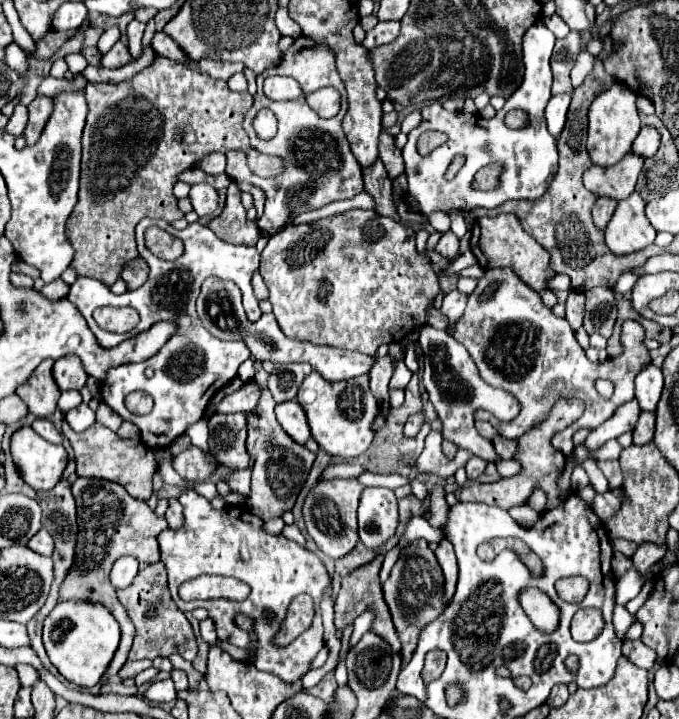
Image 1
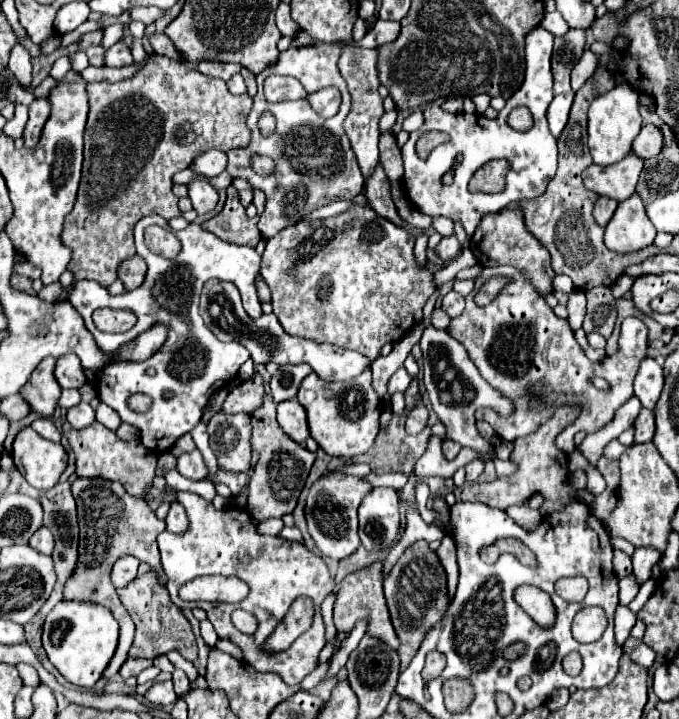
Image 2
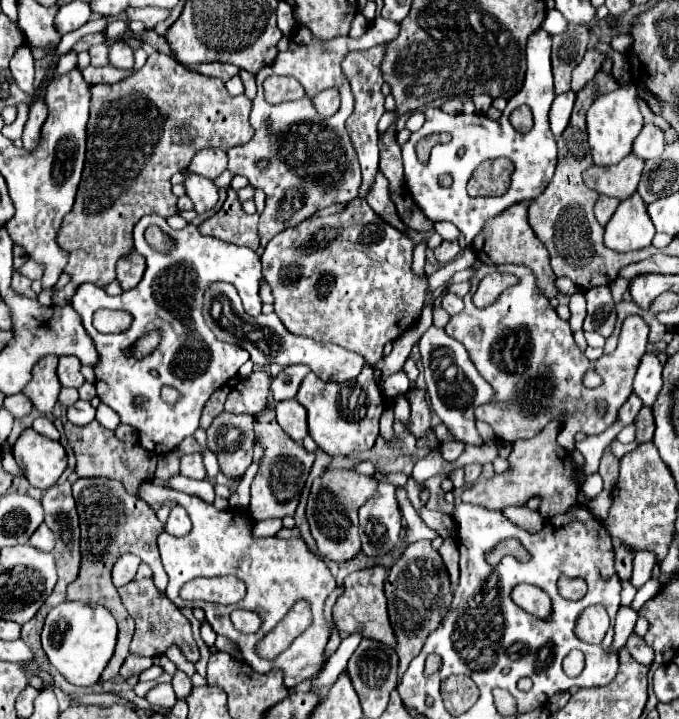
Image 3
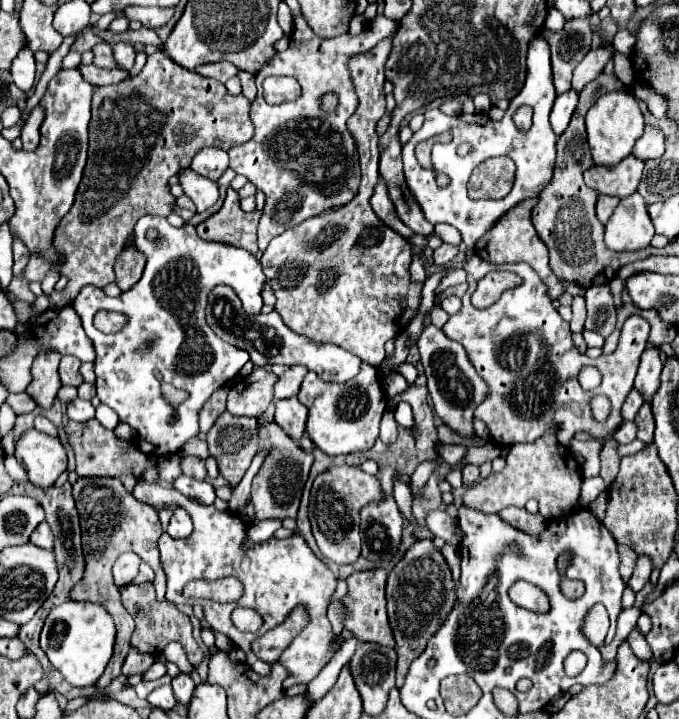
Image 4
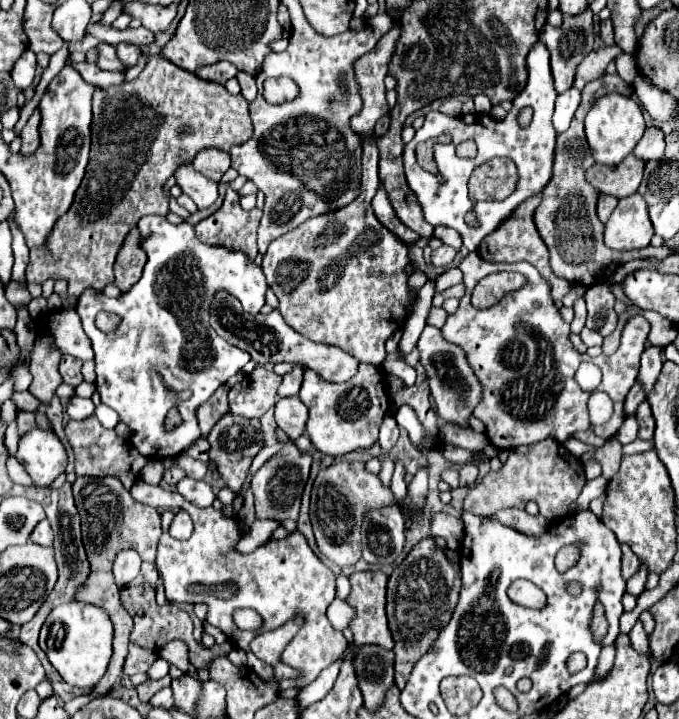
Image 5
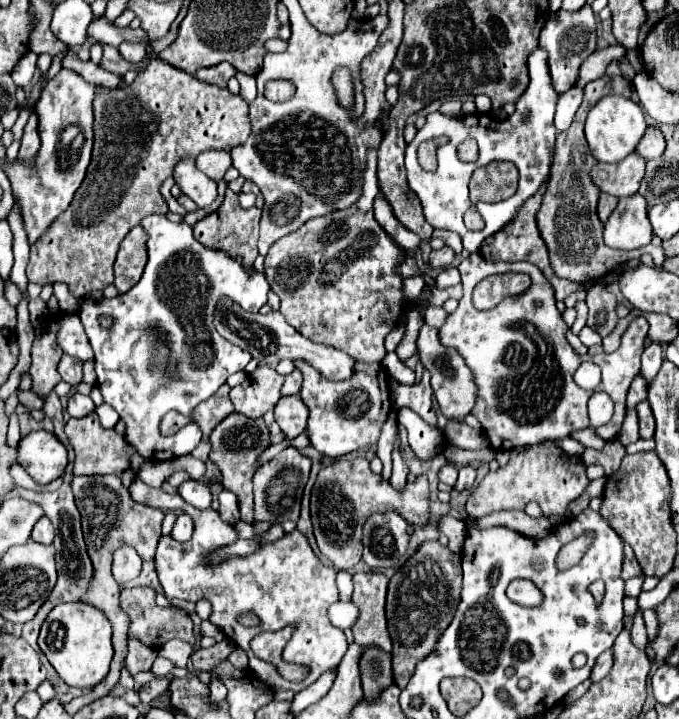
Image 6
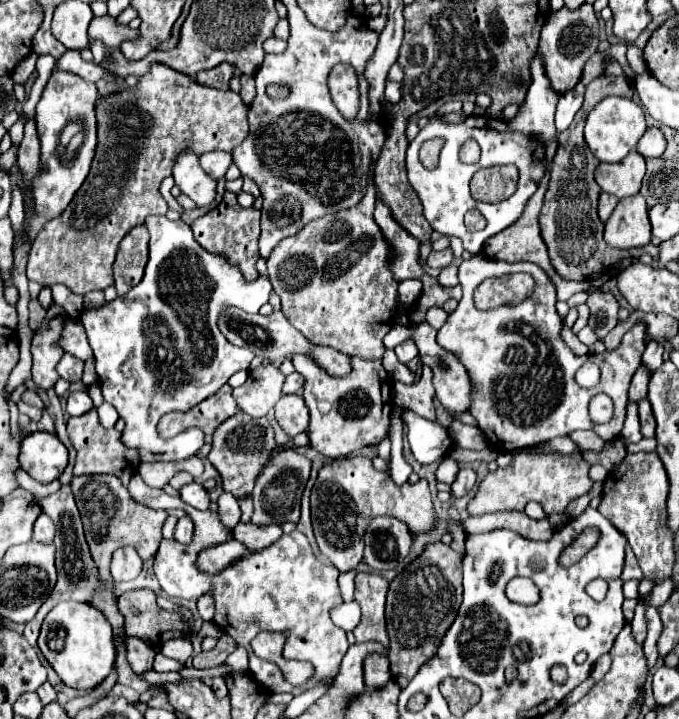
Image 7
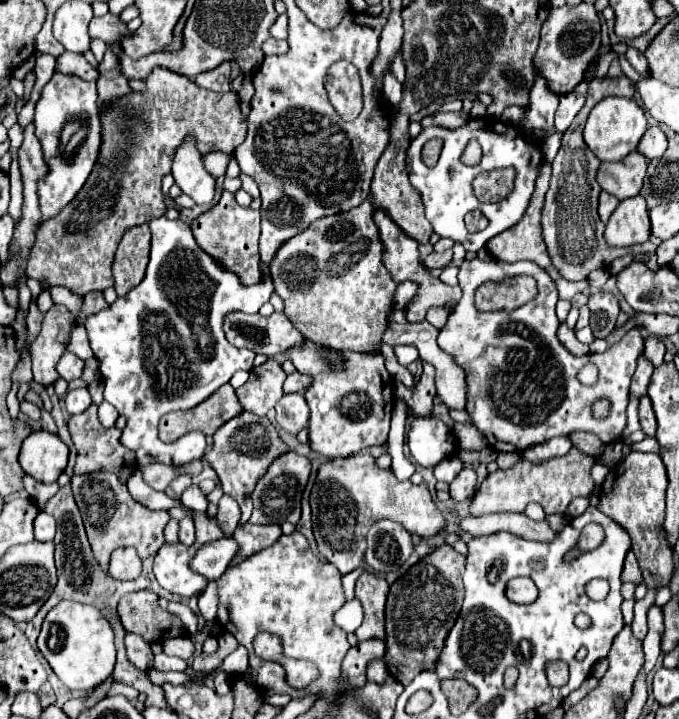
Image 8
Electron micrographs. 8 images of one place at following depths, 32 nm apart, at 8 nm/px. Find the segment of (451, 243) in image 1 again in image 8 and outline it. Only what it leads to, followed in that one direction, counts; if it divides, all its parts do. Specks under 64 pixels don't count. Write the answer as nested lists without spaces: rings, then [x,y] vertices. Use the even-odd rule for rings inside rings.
[[[448,250],[448,252],[442,252],[442,254],[438,254],[438,252],[432,252],[430,256],[426,256],[426,260],[424,260],[424,266],[428,268],[428,270],[442,270],[442,268],[446,268],[448,264],[452,262],[452,250]]]

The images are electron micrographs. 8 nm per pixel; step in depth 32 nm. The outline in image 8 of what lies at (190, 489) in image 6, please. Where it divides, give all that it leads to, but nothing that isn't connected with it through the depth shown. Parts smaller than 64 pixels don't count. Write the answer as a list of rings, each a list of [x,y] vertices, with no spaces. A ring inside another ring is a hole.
[[[190,486],[184,494],[182,494],[182,504],[186,508],[190,508],[192,512],[206,512],[206,506],[208,506],[208,500],[206,496],[200,492],[198,486]]]

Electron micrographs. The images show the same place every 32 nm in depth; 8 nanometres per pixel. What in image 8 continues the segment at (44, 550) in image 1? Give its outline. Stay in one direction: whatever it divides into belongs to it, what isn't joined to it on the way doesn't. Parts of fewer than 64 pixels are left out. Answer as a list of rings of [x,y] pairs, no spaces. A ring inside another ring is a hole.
[[[38,512],[38,518],[34,520],[34,536],[40,542],[48,542],[52,540],[56,534],[56,522],[54,516],[46,514],[46,512]]]

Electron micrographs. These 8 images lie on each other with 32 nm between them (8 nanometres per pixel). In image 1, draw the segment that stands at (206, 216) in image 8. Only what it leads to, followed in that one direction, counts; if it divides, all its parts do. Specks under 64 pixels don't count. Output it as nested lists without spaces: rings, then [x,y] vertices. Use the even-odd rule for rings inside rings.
[[[232,182],[228,186],[228,198],[226,206],[220,216],[210,220],[206,224],[220,240],[232,242],[232,244],[244,244],[244,246],[256,246],[260,238],[260,230],[256,226],[256,220],[246,218],[246,210],[240,202],[240,190]]]

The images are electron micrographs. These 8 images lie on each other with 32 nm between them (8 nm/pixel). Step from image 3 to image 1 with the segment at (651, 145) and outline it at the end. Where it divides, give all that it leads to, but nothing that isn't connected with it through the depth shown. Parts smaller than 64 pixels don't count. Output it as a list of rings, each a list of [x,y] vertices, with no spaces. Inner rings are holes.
[[[644,126],[638,138],[634,140],[632,152],[642,158],[650,158],[658,152],[658,148],[660,148],[660,132],[654,126]]]

